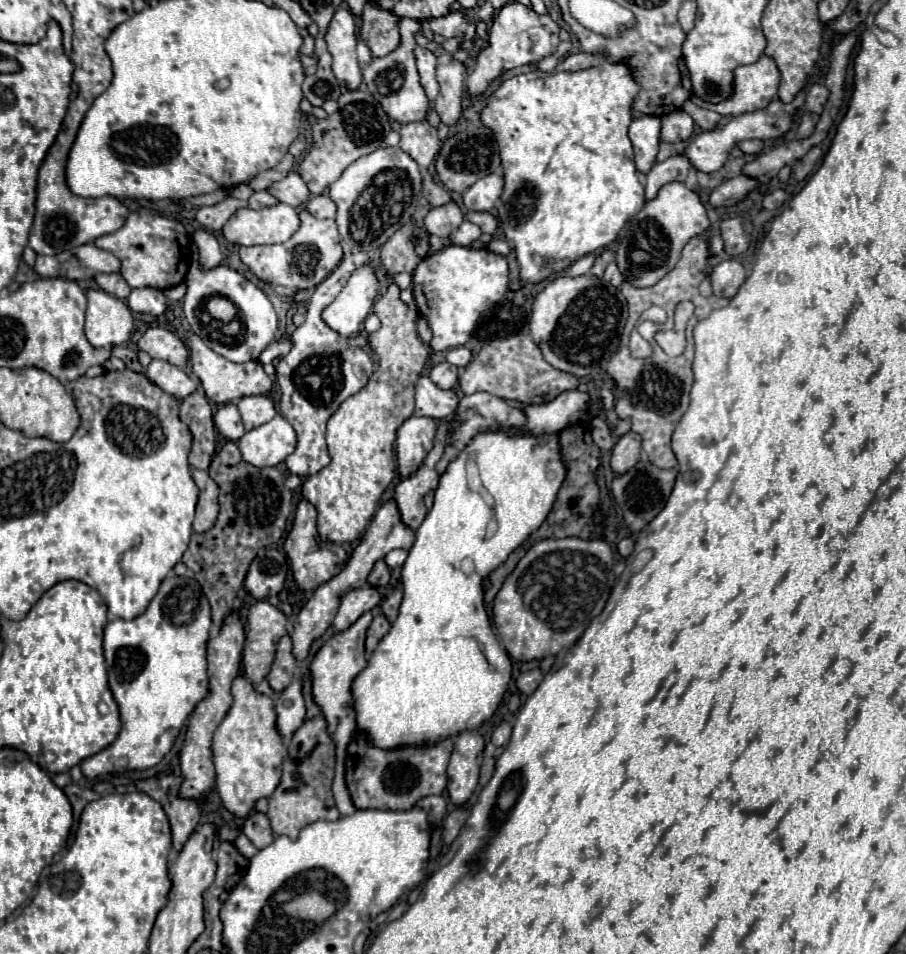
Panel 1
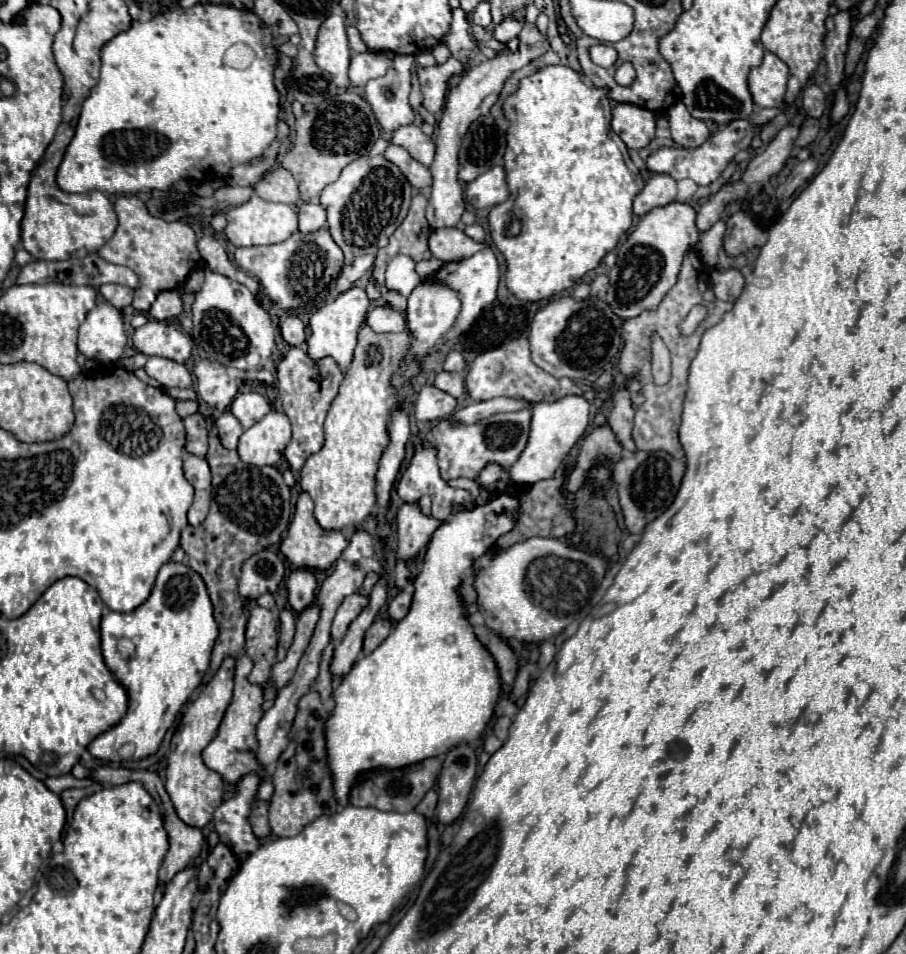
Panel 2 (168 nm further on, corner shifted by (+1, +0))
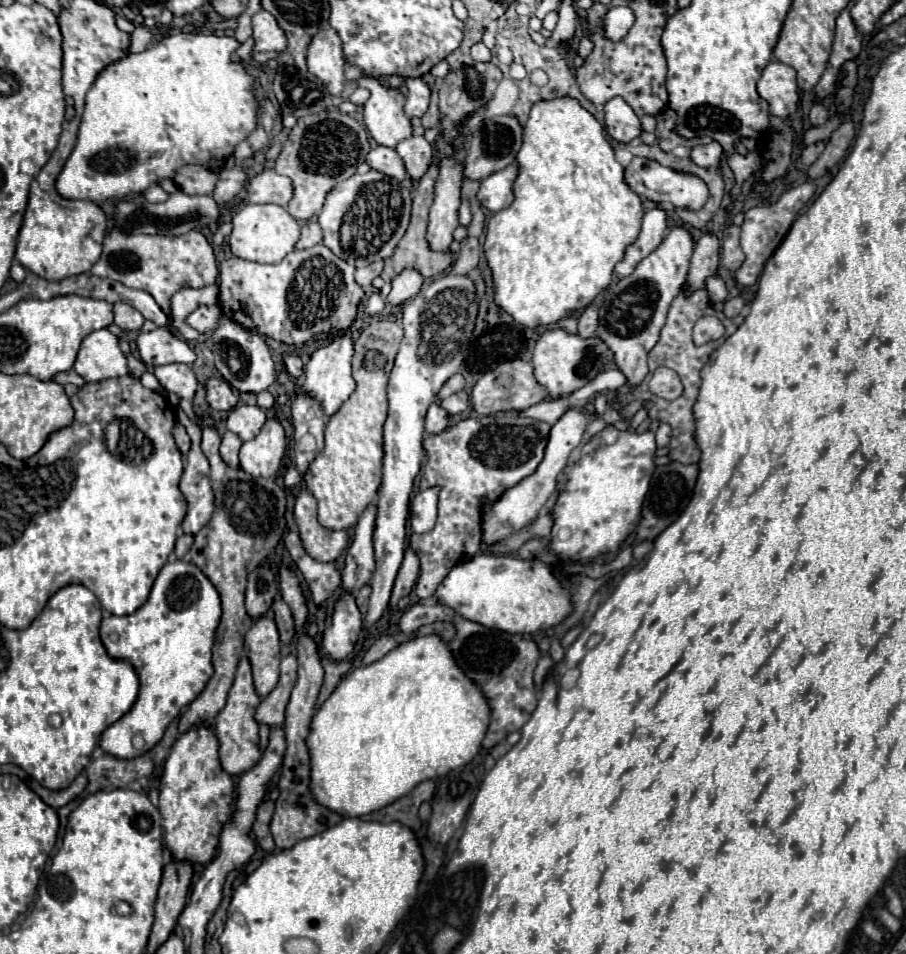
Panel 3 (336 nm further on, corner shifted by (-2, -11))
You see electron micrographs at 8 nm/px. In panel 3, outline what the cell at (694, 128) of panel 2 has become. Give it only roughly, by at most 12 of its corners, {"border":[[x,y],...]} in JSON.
{"border":[[718,142],[694,146],[692,160],[700,168],[720,168]]}

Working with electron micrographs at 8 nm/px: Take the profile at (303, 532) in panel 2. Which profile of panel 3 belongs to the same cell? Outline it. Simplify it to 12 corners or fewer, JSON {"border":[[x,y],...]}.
{"border":[[296,496],[294,518],[302,544],[318,562],[348,548],[346,530],[318,522],[316,498]]}

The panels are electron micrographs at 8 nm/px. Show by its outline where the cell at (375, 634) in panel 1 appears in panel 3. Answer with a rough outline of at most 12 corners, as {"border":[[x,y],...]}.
{"border":[[392,636],[380,638],[366,650],[362,662],[372,664],[394,650]]}

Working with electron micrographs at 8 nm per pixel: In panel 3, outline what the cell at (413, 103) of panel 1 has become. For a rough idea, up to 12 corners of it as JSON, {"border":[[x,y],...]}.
{"border":[[358,78],[370,90],[364,126],[380,146],[412,136],[402,112],[402,90],[376,78]]}

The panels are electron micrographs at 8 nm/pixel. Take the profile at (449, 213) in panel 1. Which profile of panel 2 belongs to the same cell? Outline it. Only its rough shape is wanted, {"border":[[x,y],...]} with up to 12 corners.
{"border":[[525,21],[519,47],[471,67],[437,127],[431,229],[465,211],[457,151],[471,121],[487,115],[505,79],[549,51]]}

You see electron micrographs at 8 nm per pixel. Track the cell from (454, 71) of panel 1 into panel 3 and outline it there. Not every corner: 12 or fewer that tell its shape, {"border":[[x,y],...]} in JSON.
{"border":[[406,78],[408,118],[428,110],[430,88],[422,78]]}

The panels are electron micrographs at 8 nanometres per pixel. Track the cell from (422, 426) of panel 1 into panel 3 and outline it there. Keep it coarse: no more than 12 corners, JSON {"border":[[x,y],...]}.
{"border":[[438,488],[416,494],[410,524],[430,532],[438,518]]}

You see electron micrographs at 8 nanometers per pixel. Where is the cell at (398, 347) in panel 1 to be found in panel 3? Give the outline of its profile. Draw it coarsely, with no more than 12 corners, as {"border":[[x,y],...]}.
{"border":[[402,328],[354,342],[356,390],[304,476],[324,528],[352,528],[382,478],[386,384]]}

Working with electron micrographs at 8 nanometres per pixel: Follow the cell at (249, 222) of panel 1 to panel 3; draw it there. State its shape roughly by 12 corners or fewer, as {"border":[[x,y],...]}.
{"border":[[276,204],[232,218],[230,250],[276,264],[294,250],[298,222]]}

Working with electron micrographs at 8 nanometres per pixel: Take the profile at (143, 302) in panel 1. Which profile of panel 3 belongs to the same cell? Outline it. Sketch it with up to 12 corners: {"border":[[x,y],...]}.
{"border":[[218,286],[182,288],[172,296],[172,328],[194,342],[186,316],[218,302]]}

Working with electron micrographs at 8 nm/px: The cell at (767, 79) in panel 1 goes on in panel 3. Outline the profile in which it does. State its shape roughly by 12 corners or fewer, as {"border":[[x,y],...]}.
{"border":[[772,60],[758,80],[770,114],[788,118],[800,100],[796,70]]}

